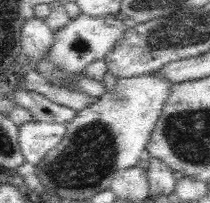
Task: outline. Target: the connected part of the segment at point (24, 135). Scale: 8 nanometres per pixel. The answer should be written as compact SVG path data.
M31 121L18 127L18 142L24 161L35 166L59 145L66 133L66 124Z

